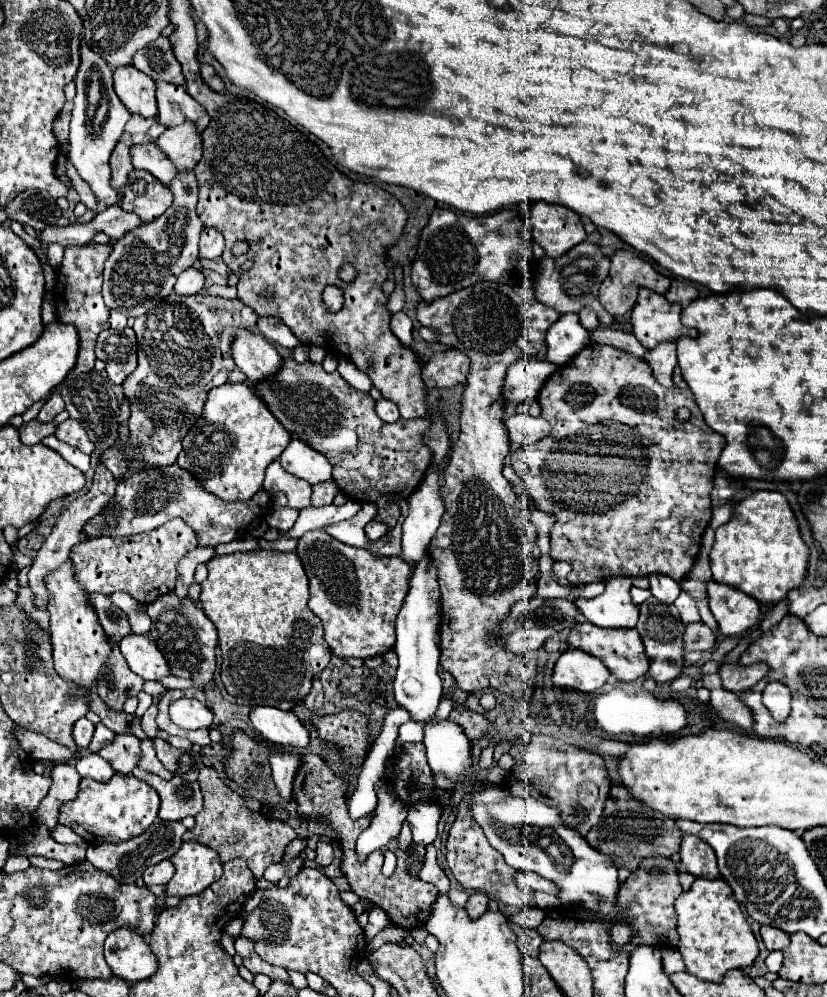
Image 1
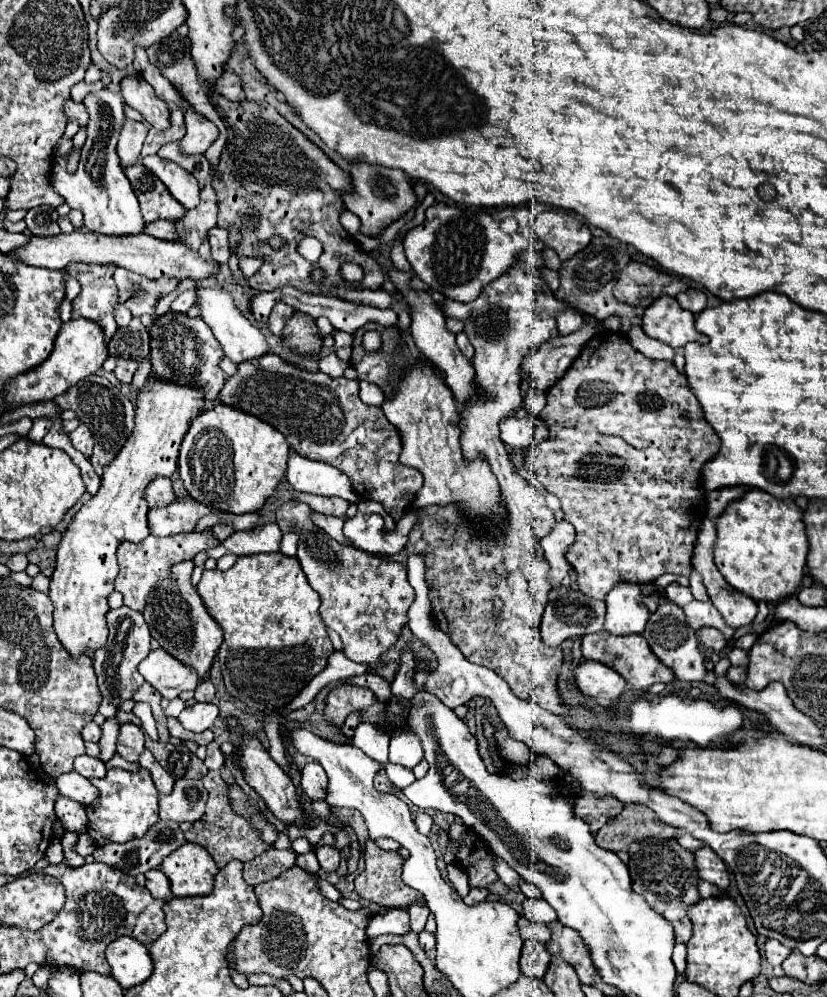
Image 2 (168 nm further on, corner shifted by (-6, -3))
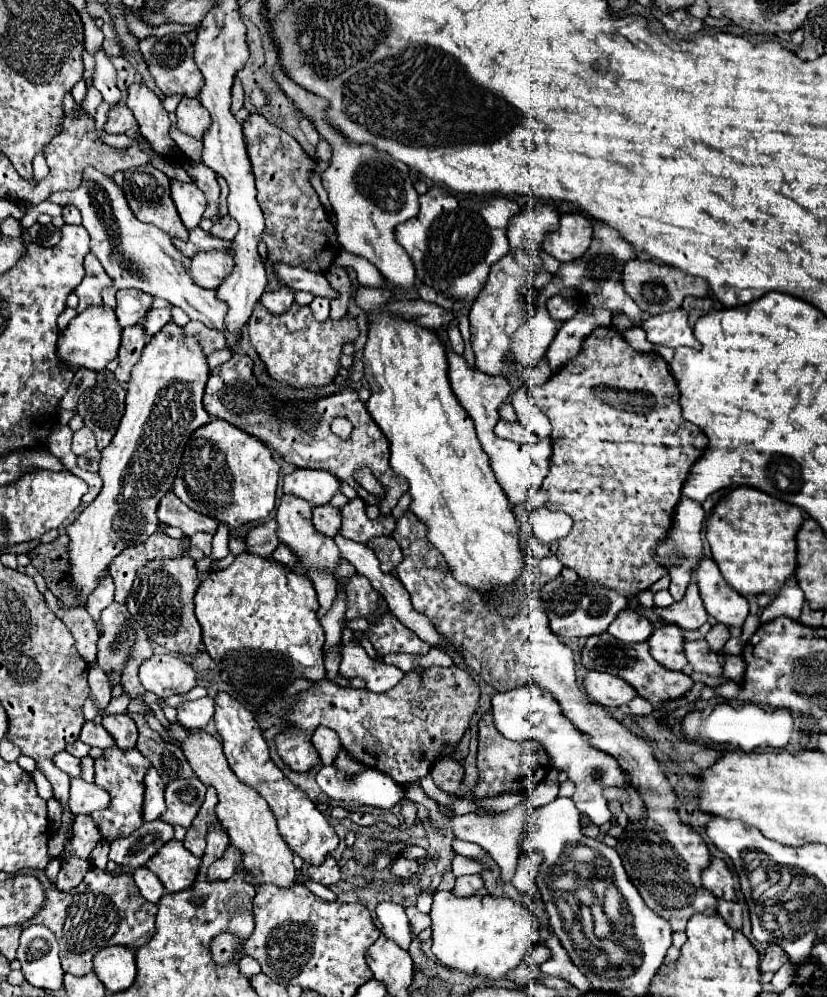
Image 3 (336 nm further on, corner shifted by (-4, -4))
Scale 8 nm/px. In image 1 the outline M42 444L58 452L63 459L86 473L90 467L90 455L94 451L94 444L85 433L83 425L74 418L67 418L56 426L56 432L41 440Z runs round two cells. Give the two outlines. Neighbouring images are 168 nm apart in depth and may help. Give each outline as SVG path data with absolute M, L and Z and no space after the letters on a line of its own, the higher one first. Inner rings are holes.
M67 418L64 422L57 425L54 435L61 442L78 448L80 452L84 452L87 455L91 455L94 451L95 446L87 437L83 425L78 420L74 420L74 418Z
M54 434L43 438L41 443L52 448L55 452L58 452L60 456L68 462L68 464L75 466L75 468L79 469L81 472L86 473L87 470L89 470L90 455L80 452L78 448L71 447L65 442L61 442L61 440L58 440Z

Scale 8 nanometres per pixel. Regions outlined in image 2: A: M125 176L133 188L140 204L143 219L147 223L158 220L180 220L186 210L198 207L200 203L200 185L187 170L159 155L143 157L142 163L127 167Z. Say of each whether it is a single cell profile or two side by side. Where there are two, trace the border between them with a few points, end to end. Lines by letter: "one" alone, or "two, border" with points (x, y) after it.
A: two, border (141, 164), (160, 180), (168, 192), (185, 210)

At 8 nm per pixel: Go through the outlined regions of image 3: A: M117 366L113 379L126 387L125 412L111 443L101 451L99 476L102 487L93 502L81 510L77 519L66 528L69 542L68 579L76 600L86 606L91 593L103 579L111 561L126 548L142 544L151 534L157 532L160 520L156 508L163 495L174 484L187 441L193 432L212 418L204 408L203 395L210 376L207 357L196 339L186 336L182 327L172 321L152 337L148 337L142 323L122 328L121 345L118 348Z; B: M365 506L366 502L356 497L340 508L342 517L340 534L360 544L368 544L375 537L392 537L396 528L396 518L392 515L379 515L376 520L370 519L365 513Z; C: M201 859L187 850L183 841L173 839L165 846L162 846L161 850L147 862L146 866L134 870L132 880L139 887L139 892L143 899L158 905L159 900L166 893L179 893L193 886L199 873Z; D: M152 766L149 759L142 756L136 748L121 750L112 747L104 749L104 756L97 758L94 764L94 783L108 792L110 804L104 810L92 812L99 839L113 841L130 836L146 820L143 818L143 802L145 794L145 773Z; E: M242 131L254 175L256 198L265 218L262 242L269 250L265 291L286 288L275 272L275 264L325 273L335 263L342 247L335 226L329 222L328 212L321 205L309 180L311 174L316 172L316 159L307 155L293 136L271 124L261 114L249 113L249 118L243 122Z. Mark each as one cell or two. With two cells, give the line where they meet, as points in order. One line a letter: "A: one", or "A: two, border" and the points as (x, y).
A: two, border (149, 338), (142, 348), (140, 357), (130, 369), (130, 377), (125, 385)
B: one
C: two, border (145, 866), (156, 876), (166, 892)
D: one
E: one

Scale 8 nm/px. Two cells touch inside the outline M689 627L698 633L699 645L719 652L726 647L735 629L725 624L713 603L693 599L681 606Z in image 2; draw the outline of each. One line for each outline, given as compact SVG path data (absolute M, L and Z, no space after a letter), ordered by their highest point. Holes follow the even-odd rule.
M693 599L690 603L682 605L681 609L683 609L689 627L693 631L696 631L696 633L699 633L702 628L712 627L722 631L726 640L729 640L736 631L731 626L725 624L721 614L713 606L713 603Z
M712 627L702 628L698 633L699 645L714 649L719 652L726 647L728 640L723 636L722 631Z

